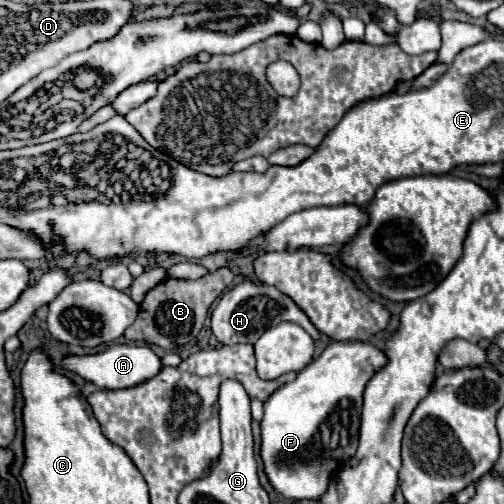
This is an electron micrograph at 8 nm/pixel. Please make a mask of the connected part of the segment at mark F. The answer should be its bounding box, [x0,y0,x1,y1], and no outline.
[262,341,388,501]

